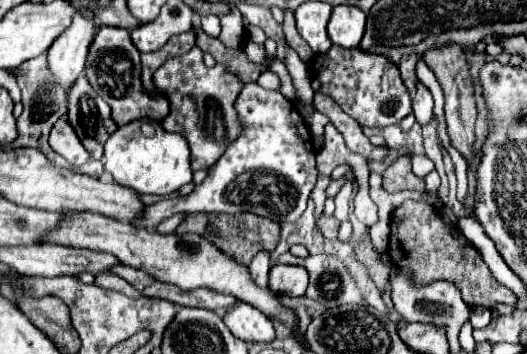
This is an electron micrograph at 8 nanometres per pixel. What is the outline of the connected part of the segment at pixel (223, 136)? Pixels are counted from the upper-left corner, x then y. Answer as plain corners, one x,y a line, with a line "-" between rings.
193,47
189,53
163,63
155,71
153,81
161,91
167,91
165,95
171,103
171,113
161,121
161,125
165,131
179,133
189,141
191,169
197,171
215,165
215,161
223,155
227,141
233,141
241,131
233,103
241,93
243,83
219,63
211,69
205,67
203,51
199,47

